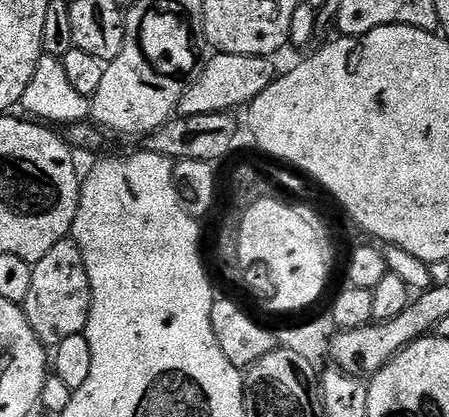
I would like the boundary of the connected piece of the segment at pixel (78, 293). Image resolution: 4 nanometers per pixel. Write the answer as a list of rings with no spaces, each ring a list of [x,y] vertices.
[[[71,239],[54,243],[54,247],[50,247],[50,251],[32,265],[30,295],[26,295],[22,302],[24,318],[43,345],[55,347],[62,343],[62,339],[84,332],[91,306],[90,275],[86,271],[82,251]]]

